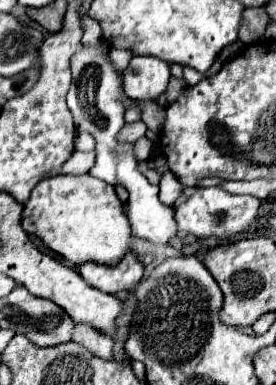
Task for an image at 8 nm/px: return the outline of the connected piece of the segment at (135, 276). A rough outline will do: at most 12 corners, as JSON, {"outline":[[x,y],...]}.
{"outline":[[137,253],[117,267],[83,263],[81,277],[103,293],[135,289],[143,279]]}

